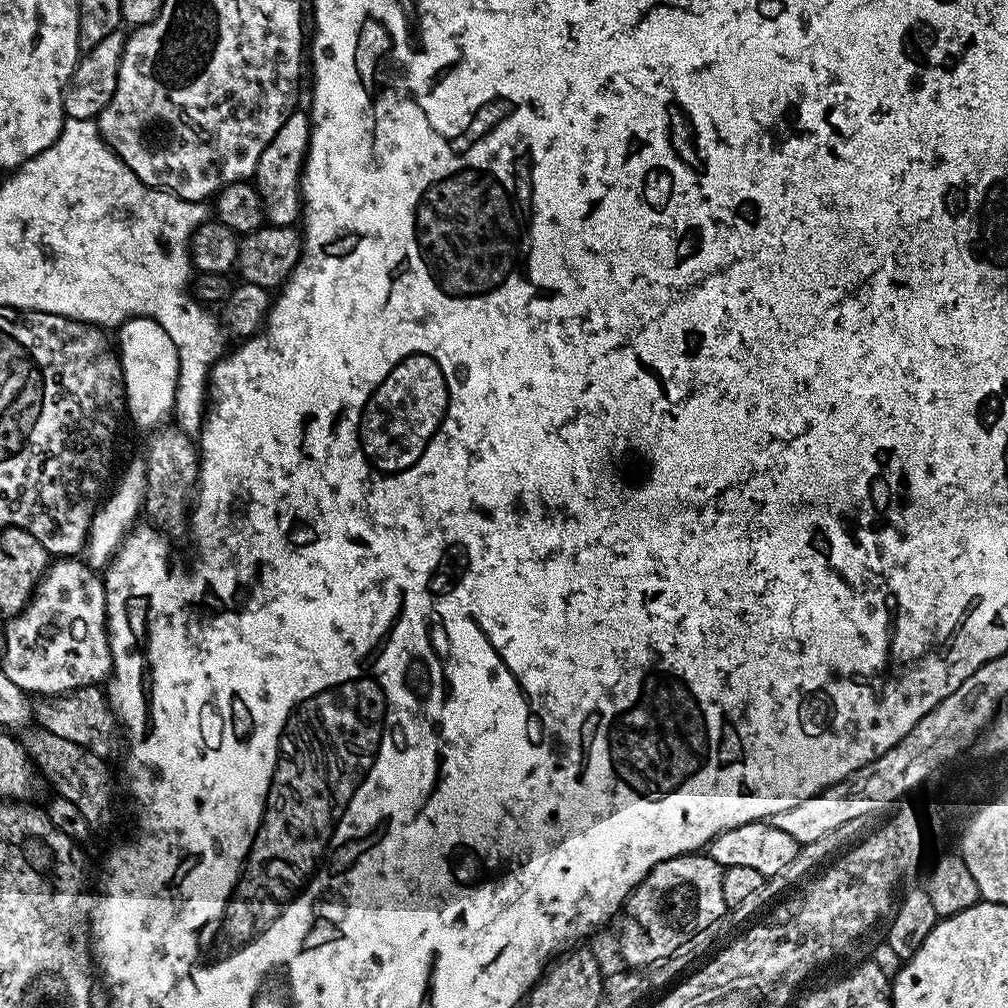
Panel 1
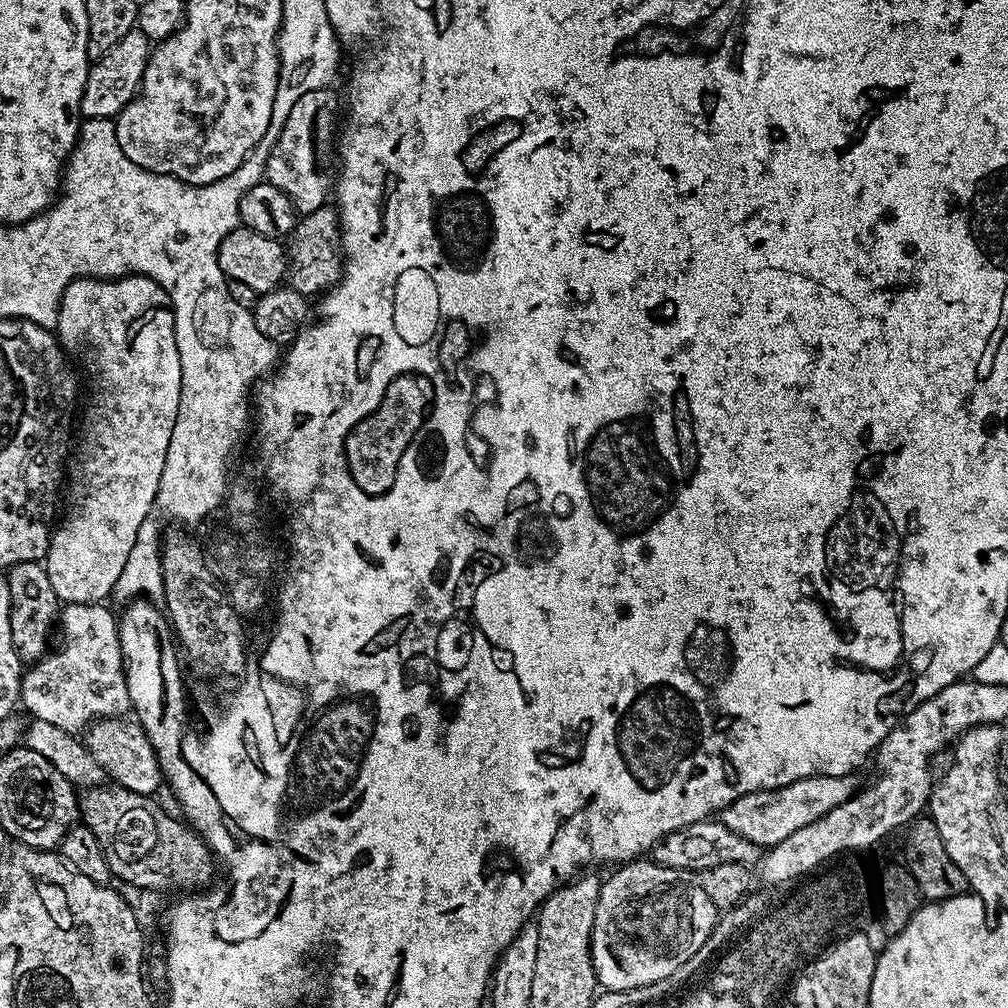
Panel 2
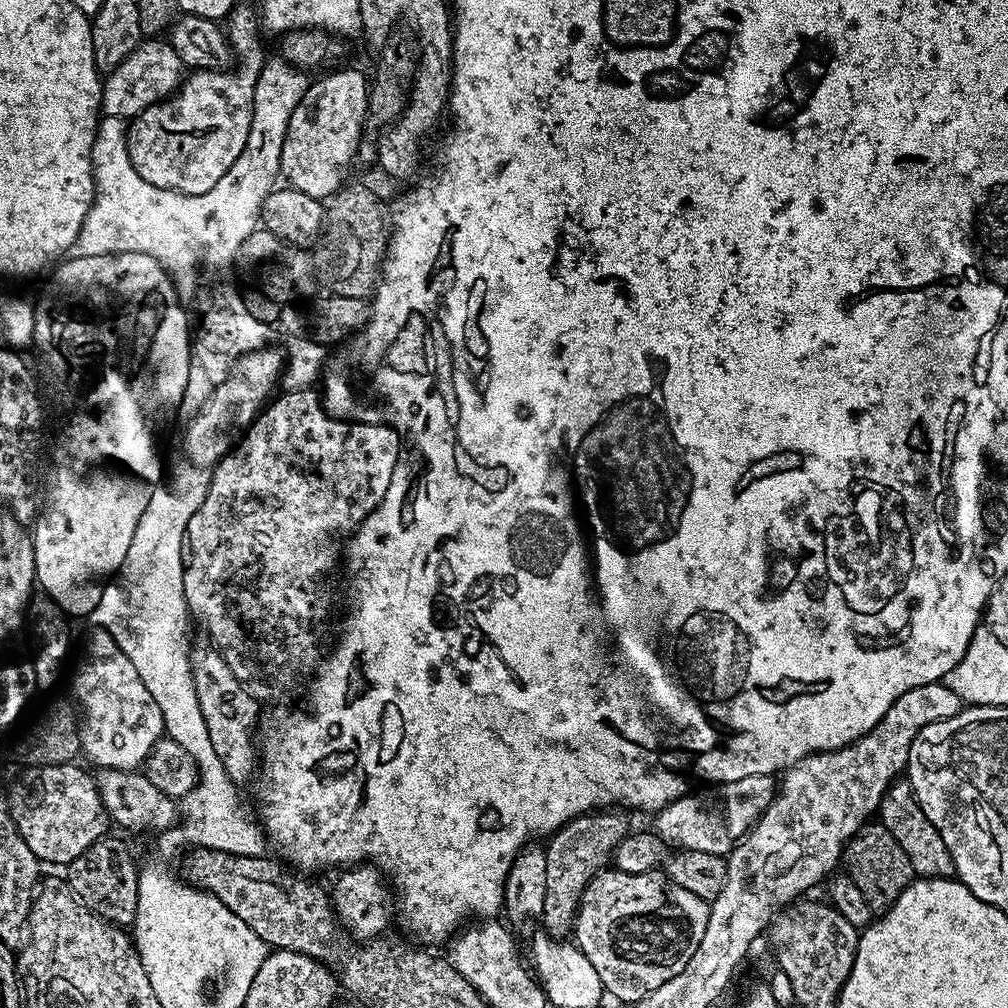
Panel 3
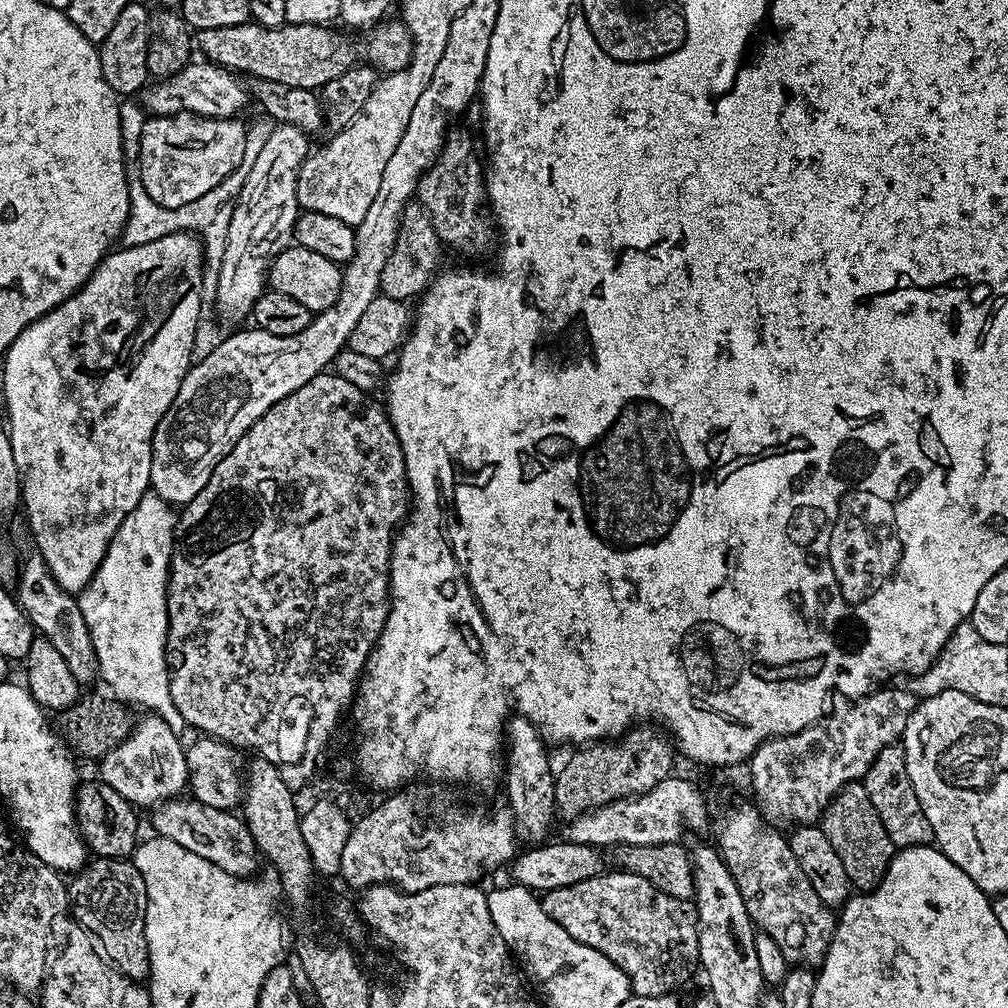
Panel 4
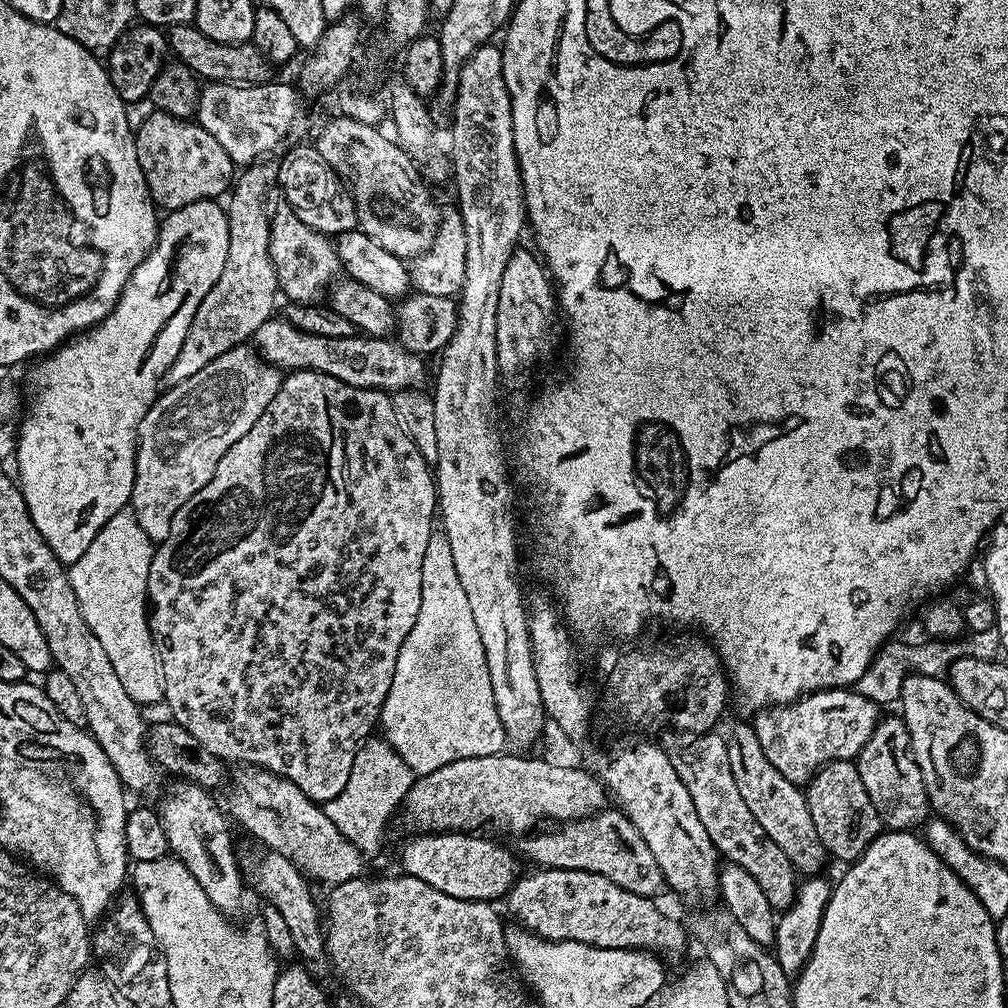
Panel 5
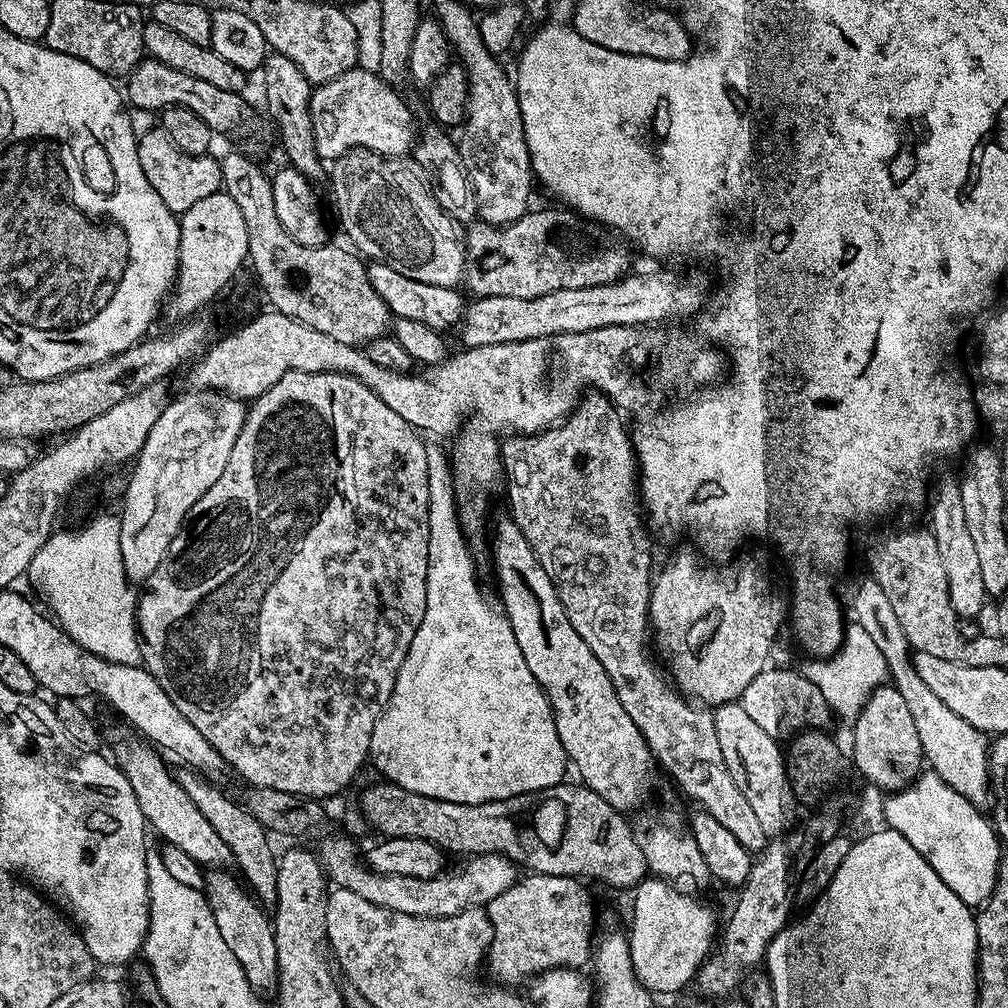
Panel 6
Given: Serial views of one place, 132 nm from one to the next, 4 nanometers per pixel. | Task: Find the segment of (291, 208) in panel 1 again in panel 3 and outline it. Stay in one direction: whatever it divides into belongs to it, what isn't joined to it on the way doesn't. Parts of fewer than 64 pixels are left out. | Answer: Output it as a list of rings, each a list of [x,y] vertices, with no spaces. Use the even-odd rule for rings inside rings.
[[[344,68],[341,70],[341,72],[332,72],[332,73],[331,72],[332,71],[329,71],[327,74],[324,74],[324,75],[329,74],[329,76],[324,76],[321,78],[321,80],[313,79],[311,83],[309,83],[308,89],[302,94],[302,98],[298,102],[298,106],[294,106],[294,110],[290,114],[290,126],[286,130],[286,138],[282,142],[282,158],[280,159],[280,176],[282,177],[283,183],[287,185],[287,187],[293,188],[294,190],[298,190],[302,194],[310,194],[310,198],[314,198],[315,200],[323,200],[323,201],[327,201],[329,198],[335,197],[336,193],[339,192],[341,188],[345,187],[347,180],[344,180],[344,179],[347,178],[348,171],[350,171],[352,168],[352,159],[355,158],[356,151],[358,151],[360,148],[360,135],[362,135],[364,132],[364,119],[366,118],[369,119],[369,116],[370,116],[370,80],[369,80],[369,77],[367,80],[367,78],[364,77],[363,74],[360,73],[359,70],[356,68]]]

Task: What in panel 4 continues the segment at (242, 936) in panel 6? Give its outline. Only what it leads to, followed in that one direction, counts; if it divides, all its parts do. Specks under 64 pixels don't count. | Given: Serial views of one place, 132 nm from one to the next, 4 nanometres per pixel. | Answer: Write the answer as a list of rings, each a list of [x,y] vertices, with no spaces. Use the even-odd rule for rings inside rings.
[[[144,714],[141,720],[139,717],[135,721],[129,736],[99,761],[99,779],[141,809],[148,810],[165,800],[175,800],[183,793],[180,791],[188,788],[188,757],[180,739],[174,730],[170,730],[170,726],[166,726],[162,717]]]

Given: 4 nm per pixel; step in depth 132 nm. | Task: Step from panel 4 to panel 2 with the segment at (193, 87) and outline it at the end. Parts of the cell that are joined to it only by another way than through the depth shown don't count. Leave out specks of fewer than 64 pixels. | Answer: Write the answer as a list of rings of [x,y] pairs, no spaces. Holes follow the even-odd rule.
[[[134,27],[122,38],[122,42],[118,42],[118,46],[110,46],[110,50],[106,50],[106,54],[91,61],[86,86],[82,90],[81,117],[90,120],[115,118],[139,92],[149,51],[150,41],[146,38],[146,34],[142,34],[140,28]]]

